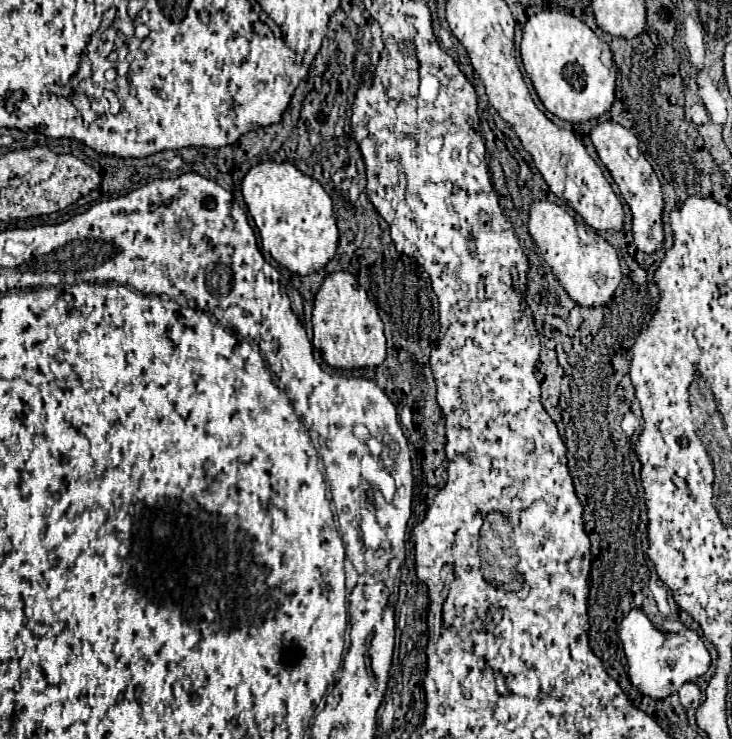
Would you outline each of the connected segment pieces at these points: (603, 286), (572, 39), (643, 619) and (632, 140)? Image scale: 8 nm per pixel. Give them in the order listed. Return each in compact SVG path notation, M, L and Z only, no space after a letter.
M534 201L530 205L528 229L544 261L552 267L560 285L568 291L568 295L576 303L586 307L598 307L598 305L604 305L614 295L622 279L622 273L618 265L618 253L604 237L600 237L594 231L586 231L590 241L584 243L580 237L576 219L552 201Z
M540 11L528 17L522 27L520 57L540 101L556 117L580 123L610 109L616 89L616 65L608 43L580 19L562 11Z
M632 609L622 619L622 623L618 625L618 635L622 639L624 653L630 665L632 685L654 699L668 697L684 683L696 681L710 667L710 655L702 639L694 631L684 629L678 633L662 633L648 621L648 617L640 609Z
M602 121L590 131L590 139L596 147L596 153L600 161L610 171L614 183L618 185L624 201L628 203L632 211L632 237L634 245L644 253L654 253L662 247L664 229L662 229L662 187L660 181L652 169L652 165L646 161L646 157L638 149L638 139L624 129L620 123L614 121Z

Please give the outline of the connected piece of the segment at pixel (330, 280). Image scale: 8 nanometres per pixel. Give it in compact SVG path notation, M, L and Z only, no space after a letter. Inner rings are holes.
M348 271L330 273L314 299L312 311L314 347L322 353L322 359L330 367L358 369L376 367L386 359L386 337L382 331L382 319L366 291L358 285L356 277Z

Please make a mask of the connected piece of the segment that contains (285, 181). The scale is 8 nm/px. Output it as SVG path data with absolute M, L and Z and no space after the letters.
M260 161L254 165L246 177L242 179L242 195L246 201L246 207L260 231L262 247L268 247L270 255L286 269L298 275L310 275L318 269L322 269L336 253L338 247L338 229L334 219L334 209L328 193L322 189L322 185L298 171L292 163L276 163L276 161Z

